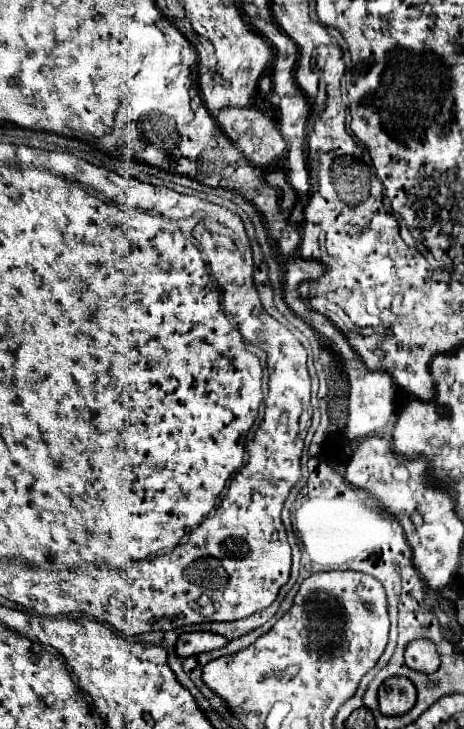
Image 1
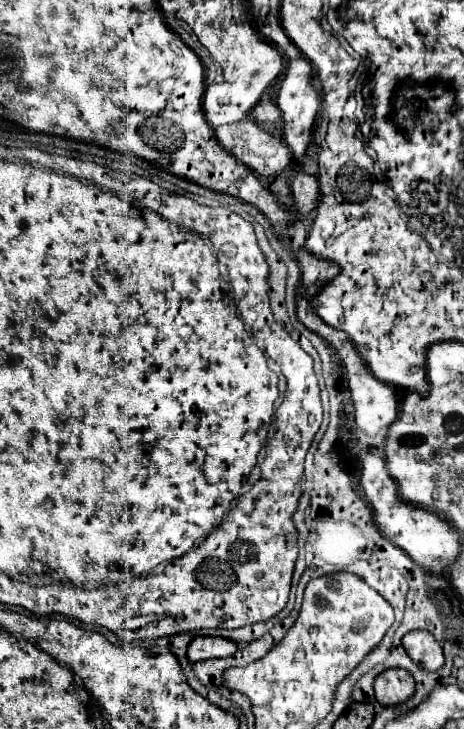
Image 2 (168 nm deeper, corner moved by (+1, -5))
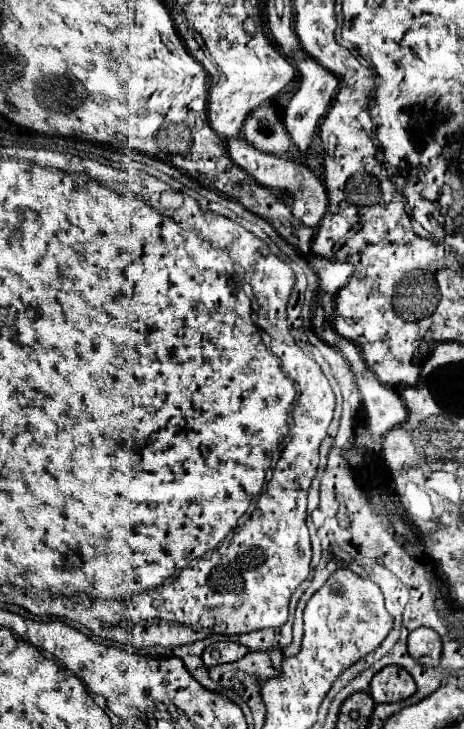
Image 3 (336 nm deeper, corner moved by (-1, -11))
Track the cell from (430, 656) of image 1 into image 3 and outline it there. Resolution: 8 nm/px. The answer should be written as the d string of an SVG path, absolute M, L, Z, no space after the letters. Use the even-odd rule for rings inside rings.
M416 628L408 636L408 652L414 660L430 660L432 666L438 666L440 654L442 654L442 642L440 636L432 628Z

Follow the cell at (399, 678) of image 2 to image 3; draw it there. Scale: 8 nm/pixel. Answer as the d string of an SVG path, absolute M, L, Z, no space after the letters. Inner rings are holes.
M400 666L382 668L370 682L370 694L376 702L400 702L414 692L414 678Z

